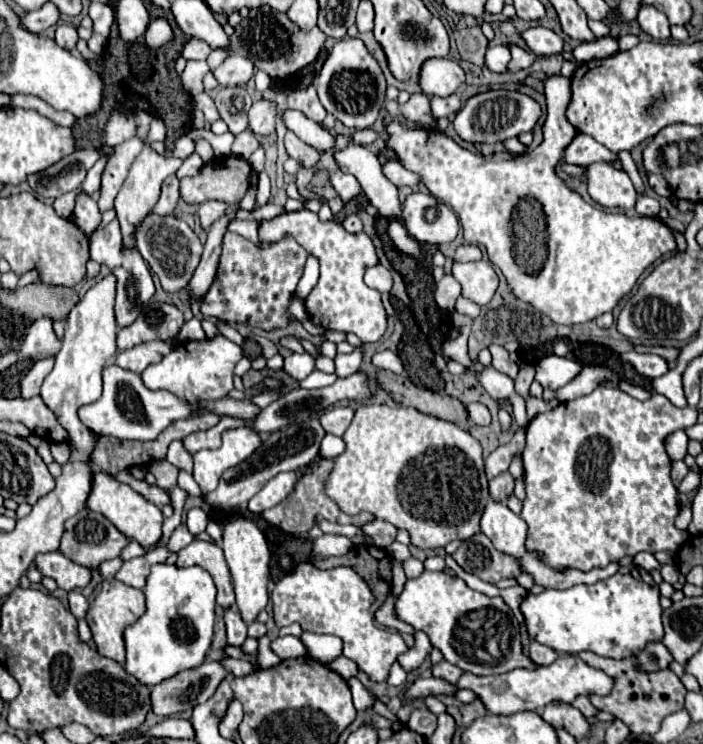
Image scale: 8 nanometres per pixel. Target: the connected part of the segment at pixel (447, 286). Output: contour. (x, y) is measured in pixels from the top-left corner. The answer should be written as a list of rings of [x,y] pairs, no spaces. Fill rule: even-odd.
[[[444,275],[436,285],[436,303],[444,311],[454,311],[454,303],[460,297],[460,283],[452,275]]]

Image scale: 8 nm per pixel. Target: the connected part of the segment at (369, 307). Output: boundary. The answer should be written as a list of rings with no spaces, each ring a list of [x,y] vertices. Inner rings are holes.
[[[300,209],[296,213],[282,213],[272,221],[264,221],[260,227],[260,241],[274,243],[282,235],[292,233],[302,247],[320,261],[320,279],[316,289],[306,297],[304,305],[312,323],[322,325],[324,329],[334,329],[342,333],[356,333],[362,343],[378,341],[386,331],[386,311],[380,301],[380,291],[370,289],[364,283],[364,271],[378,265],[374,243],[366,233],[352,235],[340,223],[326,221],[322,223],[316,213]]]

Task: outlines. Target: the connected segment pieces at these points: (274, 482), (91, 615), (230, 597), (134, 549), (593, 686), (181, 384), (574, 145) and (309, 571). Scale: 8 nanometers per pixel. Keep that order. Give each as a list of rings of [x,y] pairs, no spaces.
[[[294,471],[278,473],[248,501],[248,511],[262,513],[264,509],[276,507],[280,501],[286,501],[286,497],[296,487],[296,481],[298,481],[298,475]]]
[[[116,579],[100,583],[94,589],[94,595],[90,597],[90,611],[86,617],[86,621],[92,629],[92,637],[98,647],[98,653],[124,665],[124,637],[122,637],[122,633],[128,625],[134,625],[144,615],[144,611],[146,611],[146,603],[144,603],[144,593],[140,589],[126,587]]]
[[[194,539],[188,547],[178,553],[176,567],[192,567],[200,565],[206,573],[212,575],[216,589],[218,589],[218,605],[222,609],[232,609],[234,601],[234,587],[230,585],[230,571],[224,561],[224,553],[218,545]]]
[[[132,541],[132,543],[122,551],[120,557],[122,557],[124,561],[128,561],[128,559],[134,559],[134,557],[142,557],[146,551],[148,551],[148,549],[144,549],[138,541]]]
[[[574,655],[558,657],[548,667],[538,667],[534,671],[528,669],[512,669],[504,675],[492,675],[492,677],[476,677],[472,673],[464,673],[458,681],[460,687],[466,687],[478,695],[478,699],[484,703],[486,711],[492,715],[514,715],[520,711],[536,711],[542,713],[546,705],[550,703],[572,703],[578,695],[606,695],[612,689],[612,679],[604,675],[598,669],[588,667]]]
[[[226,337],[188,341],[176,345],[160,363],[148,365],[142,371],[142,381],[148,389],[166,389],[184,397],[184,401],[216,401],[216,397],[228,397],[234,389],[234,367],[242,359],[242,349]]]
[[[578,133],[570,141],[570,145],[564,149],[564,159],[568,163],[578,163],[578,165],[590,165],[596,161],[614,161],[616,169],[622,169],[618,157],[612,151],[608,151],[604,145],[600,145],[598,141],[594,141],[584,133]]]
[[[310,561],[298,563],[290,571],[286,571],[284,577],[274,585],[270,599],[276,627],[300,623],[302,631],[328,633],[340,637],[344,643],[342,655],[352,659],[358,669],[366,673],[368,679],[374,683],[386,681],[396,657],[408,651],[404,639],[398,633],[390,633],[374,625],[370,607],[376,597],[364,577],[360,577],[348,565],[318,569]]]

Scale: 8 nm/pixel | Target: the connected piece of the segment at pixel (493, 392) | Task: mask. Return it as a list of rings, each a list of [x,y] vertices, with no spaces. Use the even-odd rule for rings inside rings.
[[[494,367],[476,369],[476,371],[472,371],[472,373],[476,373],[480,385],[488,391],[488,395],[490,395],[492,399],[510,397],[510,395],[514,393],[514,381],[512,381],[508,375],[496,371]]]

